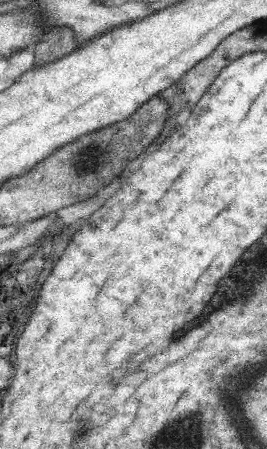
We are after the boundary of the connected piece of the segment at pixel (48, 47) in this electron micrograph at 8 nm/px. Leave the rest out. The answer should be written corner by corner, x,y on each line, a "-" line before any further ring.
56,27
52,32
44,32
44,36
33,45
34,64
45,64
69,54
76,48
73,31
69,27

